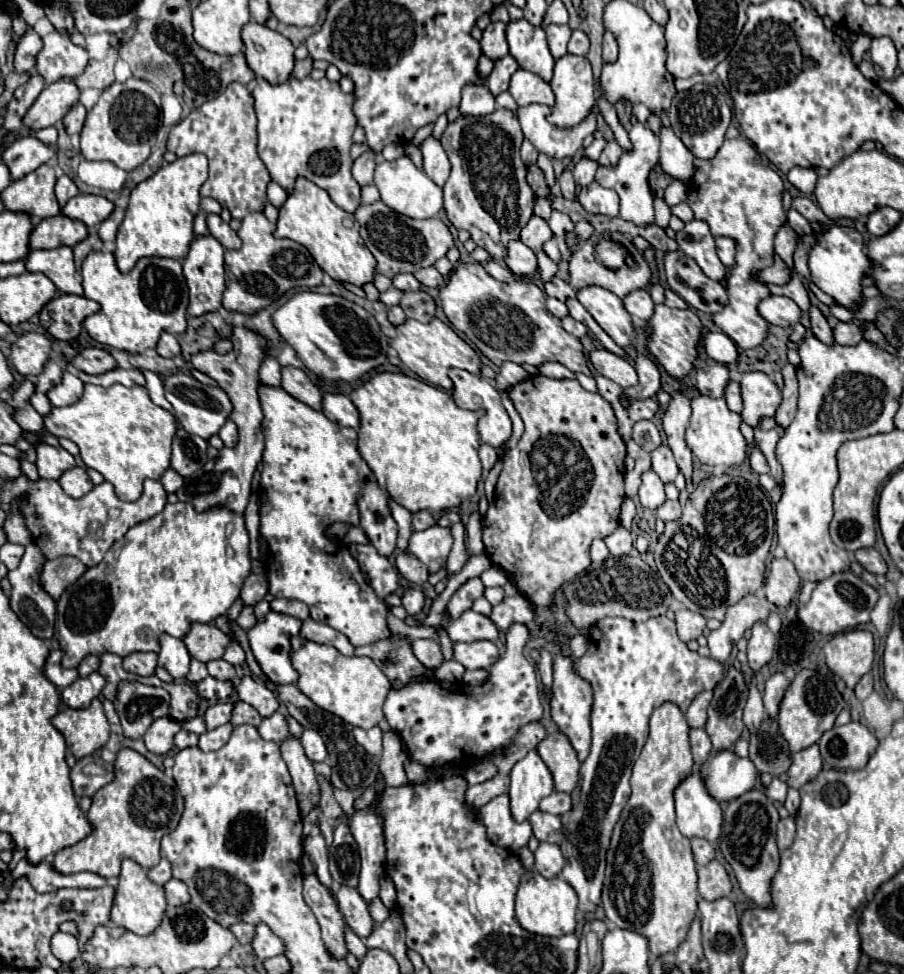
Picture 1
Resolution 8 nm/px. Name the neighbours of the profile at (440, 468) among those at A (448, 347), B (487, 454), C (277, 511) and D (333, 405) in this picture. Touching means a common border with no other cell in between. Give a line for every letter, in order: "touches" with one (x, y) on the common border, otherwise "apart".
A: touches (434, 385)
B: touches (479, 458)
C: touches (362, 456)
D: touches (356, 408)

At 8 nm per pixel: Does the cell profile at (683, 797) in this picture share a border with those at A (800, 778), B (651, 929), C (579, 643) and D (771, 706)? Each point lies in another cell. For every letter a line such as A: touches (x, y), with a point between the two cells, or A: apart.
A: apart
B: touches (675, 808)
C: apart
D: apart

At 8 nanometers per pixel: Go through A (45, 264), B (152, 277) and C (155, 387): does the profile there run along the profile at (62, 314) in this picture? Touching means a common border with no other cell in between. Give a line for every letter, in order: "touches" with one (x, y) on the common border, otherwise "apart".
A: touches (71, 293)
B: touches (91, 314)
C: apart

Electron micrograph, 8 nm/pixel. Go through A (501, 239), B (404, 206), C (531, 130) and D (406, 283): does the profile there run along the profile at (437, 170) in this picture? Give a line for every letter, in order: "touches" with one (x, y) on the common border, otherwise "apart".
A: touches (448, 160)
B: touches (432, 180)
C: apart
D: apart

